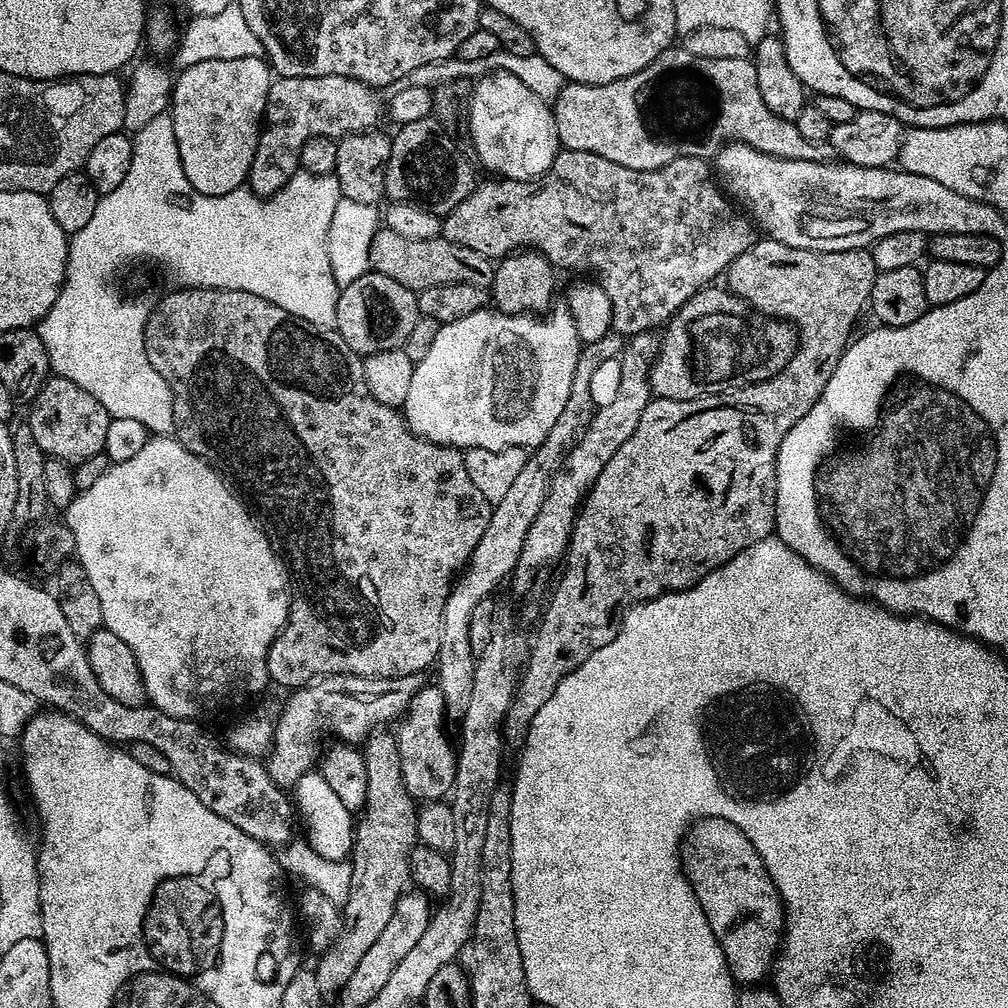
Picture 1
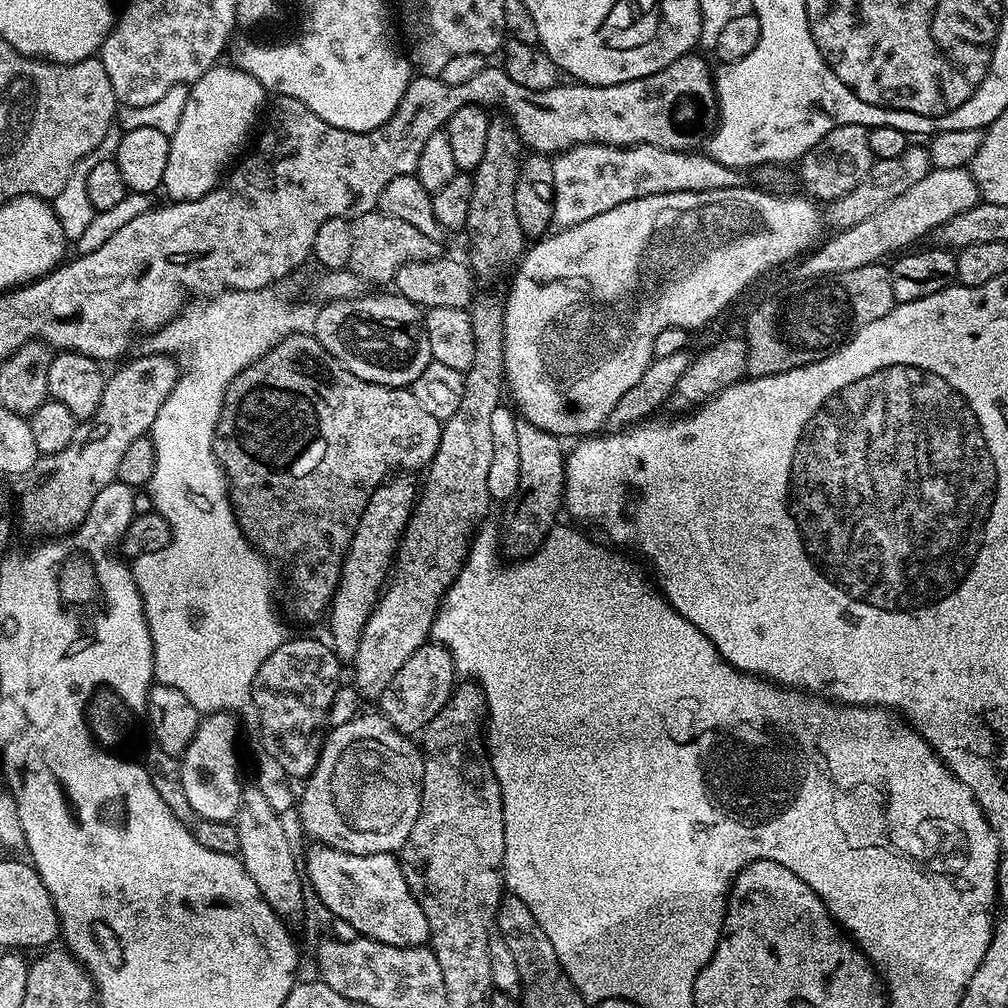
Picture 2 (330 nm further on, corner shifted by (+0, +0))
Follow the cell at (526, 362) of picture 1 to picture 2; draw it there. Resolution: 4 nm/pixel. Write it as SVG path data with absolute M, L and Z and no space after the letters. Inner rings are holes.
M745 186L705 192L671 192L657 196L643 196L637 200L622 202L622 206L614 206L614 210L606 210L606 214L598 214L586 222L569 228L561 228L537 239L533 243L536 245L533 248L531 245L519 261L515 269L516 277L512 280L512 289L508 292L508 300L506 296L503 301L504 378L507 391L508 388L512 391L513 402L511 403L518 409L519 415L529 420L534 426L538 426L538 430L546 430L561 438L567 438L567 436L580 438L585 434L599 433L607 425L610 410L618 406L618 400L622 398L622 394L626 394L626 390L630 390L634 382L638 382L638 378L646 374L649 364L654 359L652 355L654 338L658 338L658 333L666 330L666 326L678 326L689 330L702 327L703 324L714 319L727 304L732 303L748 284L758 279L763 272L768 272L778 264L786 263L787 260L795 261L821 239L821 209L819 212L815 208L817 205L803 195L800 195L801 197L788 195L777 194L759 186Z

